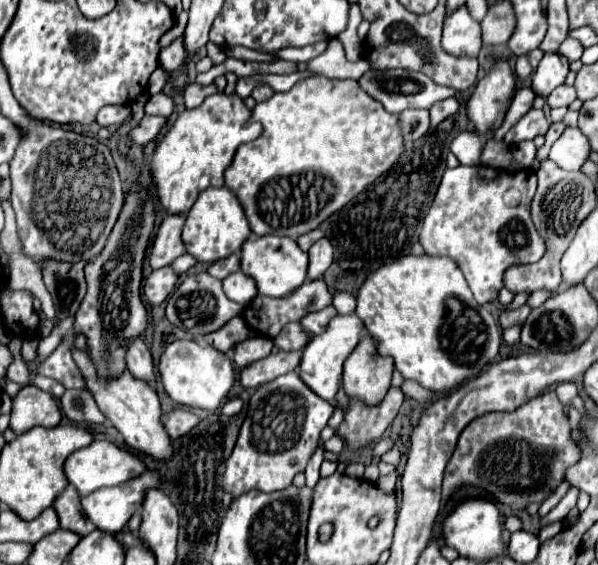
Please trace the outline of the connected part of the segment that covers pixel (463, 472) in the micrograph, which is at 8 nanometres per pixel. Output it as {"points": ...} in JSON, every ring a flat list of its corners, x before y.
{"points":[[551,389,543,397,529,399,515,411,491,411,473,419,459,435,457,449,447,463,443,479,443,501,459,485,473,485,497,497,513,511,527,503,541,503,563,481,565,469,579,459,579,447,571,437,569,417]]}

